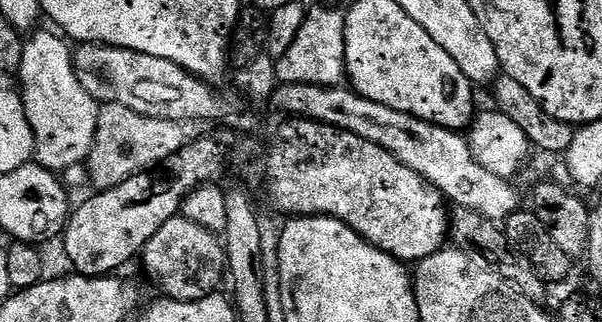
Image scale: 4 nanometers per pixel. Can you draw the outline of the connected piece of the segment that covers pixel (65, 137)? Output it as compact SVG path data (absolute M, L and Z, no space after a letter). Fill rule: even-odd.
M37 30L25 42L18 72L18 90L34 133L35 162L47 171L65 173L87 160L94 145L101 104L82 89L82 83L72 68L73 50L69 40L52 31Z

